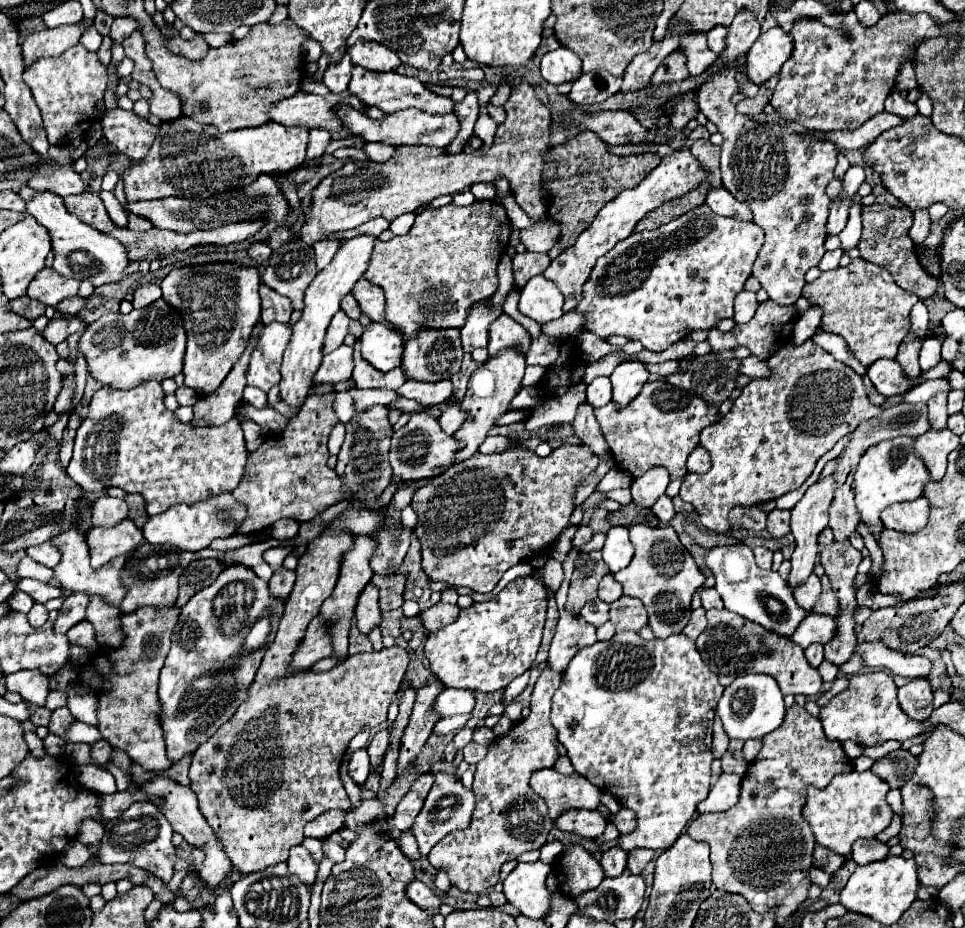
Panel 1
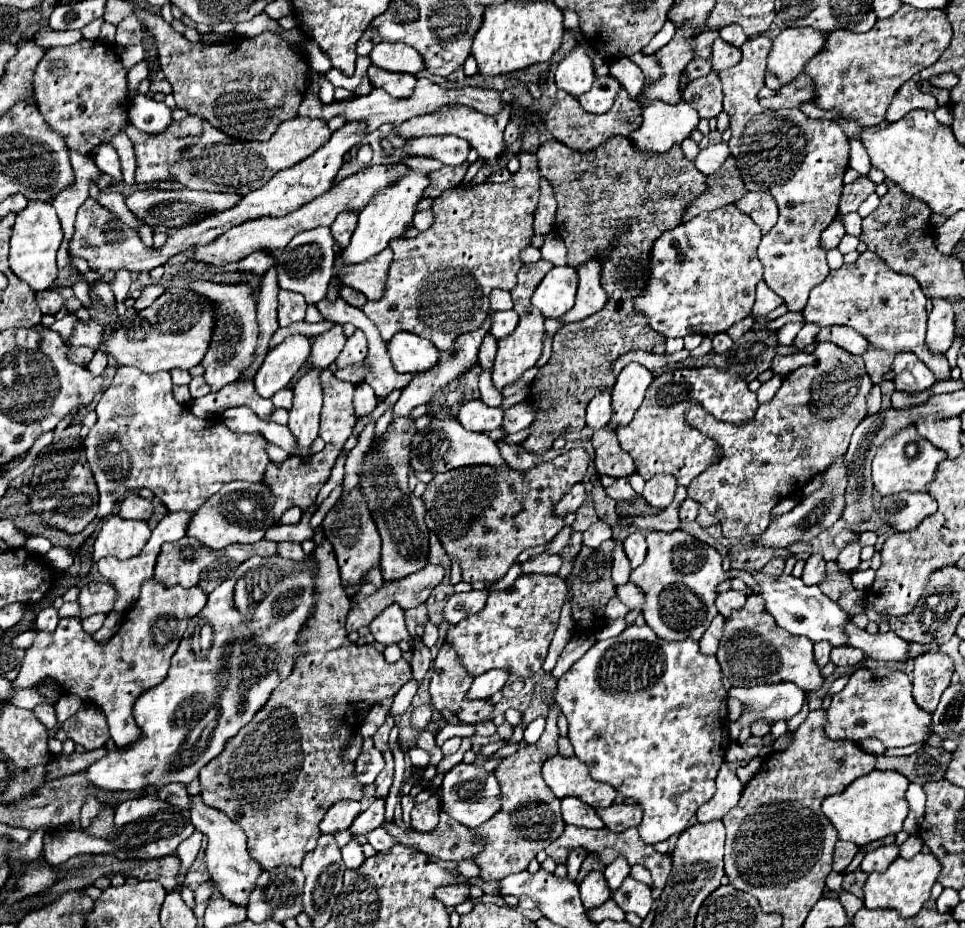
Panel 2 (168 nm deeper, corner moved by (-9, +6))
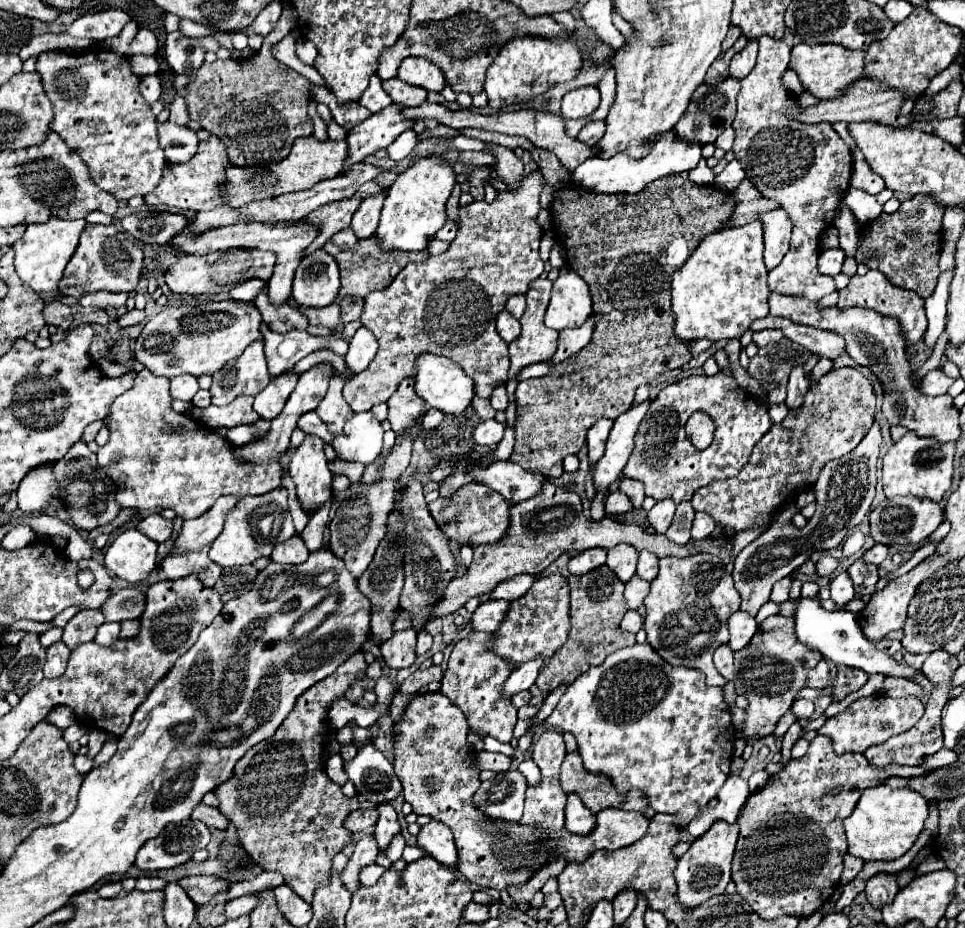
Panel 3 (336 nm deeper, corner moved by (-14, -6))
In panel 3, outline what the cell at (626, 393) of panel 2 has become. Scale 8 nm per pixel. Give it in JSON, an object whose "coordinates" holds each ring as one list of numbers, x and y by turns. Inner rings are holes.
{"coordinates":[[647,399,639,405,633,405,631,409,621,413,621,417,615,419,615,425,613,425,609,439,607,439,605,455,597,461,597,469,595,469,595,485,597,485,599,493,597,493,595,501,591,503,593,521,601,521,605,517,603,493,621,475,621,471,631,455,631,449,633,449,633,437,637,433,641,419,645,417,645,413,649,409,649,403,651,401]]}

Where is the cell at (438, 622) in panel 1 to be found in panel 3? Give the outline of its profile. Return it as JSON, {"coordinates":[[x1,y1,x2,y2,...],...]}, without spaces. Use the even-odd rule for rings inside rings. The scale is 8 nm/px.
{"coordinates":[[491,599,481,603,471,615,471,629,491,633,493,629,497,629,499,621,503,619,507,605,509,605,507,601,491,601]]}

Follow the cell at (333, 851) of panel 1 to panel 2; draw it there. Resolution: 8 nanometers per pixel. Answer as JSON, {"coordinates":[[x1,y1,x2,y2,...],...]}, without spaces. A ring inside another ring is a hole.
{"coordinates":[[354,839,348,845,342,847,342,857,344,857,346,867,360,867,366,861,362,845,358,841,354,841]]}

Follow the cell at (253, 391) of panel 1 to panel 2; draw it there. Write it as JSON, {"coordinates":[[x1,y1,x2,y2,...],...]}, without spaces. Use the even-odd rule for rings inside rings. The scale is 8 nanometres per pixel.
{"coordinates":[[280,389,274,397,272,397,272,403,276,405,276,407,282,407,282,409,292,409,292,401,294,401,294,393,292,393,292,389]]}

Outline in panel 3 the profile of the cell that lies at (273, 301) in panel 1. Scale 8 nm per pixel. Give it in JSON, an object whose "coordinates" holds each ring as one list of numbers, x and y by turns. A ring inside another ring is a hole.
{"coordinates":[[267,286,263,287,255,297,255,307,261,311,262,320,267,323,267,327,275,333,289,333,291,329,307,329,307,317,291,307,289,303,283,303,279,307,271,305,267,299]]}

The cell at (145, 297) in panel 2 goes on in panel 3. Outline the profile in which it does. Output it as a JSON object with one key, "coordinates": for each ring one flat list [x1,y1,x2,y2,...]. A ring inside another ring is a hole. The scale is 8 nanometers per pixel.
{"coordinates":[[133,309,133,311,127,311,123,317,119,317,119,319,117,319,117,323,119,323,121,327,129,327,129,325,143,323,143,321,147,321,147,319,149,319,149,317,147,317,147,313,145,313,145,311]]}

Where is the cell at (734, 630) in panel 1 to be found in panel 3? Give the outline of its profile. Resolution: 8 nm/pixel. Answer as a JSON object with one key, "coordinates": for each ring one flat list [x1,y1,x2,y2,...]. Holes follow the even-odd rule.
{"coordinates":[[783,615,767,617,759,625,755,637,751,639,751,645,735,653,735,671,737,671,735,689,749,701,745,729,739,729,739,733,757,737,771,735,777,721,789,711,791,703,805,687,807,673,819,663,819,659,821,659,819,651,813,651,797,641,791,617]]}

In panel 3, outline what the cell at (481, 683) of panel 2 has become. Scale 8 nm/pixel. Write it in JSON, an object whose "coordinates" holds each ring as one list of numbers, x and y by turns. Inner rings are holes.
{"coordinates":[[541,659,523,663,521,667,517,667,517,669,507,677,507,681,503,683,503,695,513,697,515,693,529,689,529,687,535,683,537,675,539,675,539,667,541,667]]}

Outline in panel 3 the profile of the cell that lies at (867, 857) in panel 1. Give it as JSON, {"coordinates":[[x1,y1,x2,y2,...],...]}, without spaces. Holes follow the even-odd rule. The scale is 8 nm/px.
{"coordinates":[[877,873,877,875,873,875,867,881,867,887,865,887,867,899,869,899,869,903,875,909,881,909,881,905,891,903,893,897,897,895,897,891,899,891,897,879,891,873]]}

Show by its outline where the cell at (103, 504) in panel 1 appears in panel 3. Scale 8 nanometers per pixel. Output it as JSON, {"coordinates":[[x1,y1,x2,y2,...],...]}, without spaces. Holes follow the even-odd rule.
{"coordinates":[[151,513,149,517,145,517,143,521,137,523,137,529,139,529,143,535,147,535,149,539,161,543,161,541,169,539,169,535,171,535,171,531,173,531,173,525,171,525,171,521,163,519,159,513]]}

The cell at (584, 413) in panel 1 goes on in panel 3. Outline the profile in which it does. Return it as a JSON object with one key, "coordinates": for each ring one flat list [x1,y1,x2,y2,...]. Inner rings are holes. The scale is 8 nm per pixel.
{"coordinates":[[621,477,621,479,619,479,619,491,625,493,625,495,631,499,633,507,641,507,641,503,643,503,643,499,645,499,643,483,639,483,639,481,635,481,635,479]]}

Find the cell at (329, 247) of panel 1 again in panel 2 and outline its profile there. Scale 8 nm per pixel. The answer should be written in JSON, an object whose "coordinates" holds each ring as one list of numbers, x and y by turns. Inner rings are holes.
{"coordinates":[[344,211,336,217,336,221,330,229,332,229,332,235,340,247,346,247,350,243,350,237,356,229,356,223,358,223,358,213,354,213,354,211]]}

